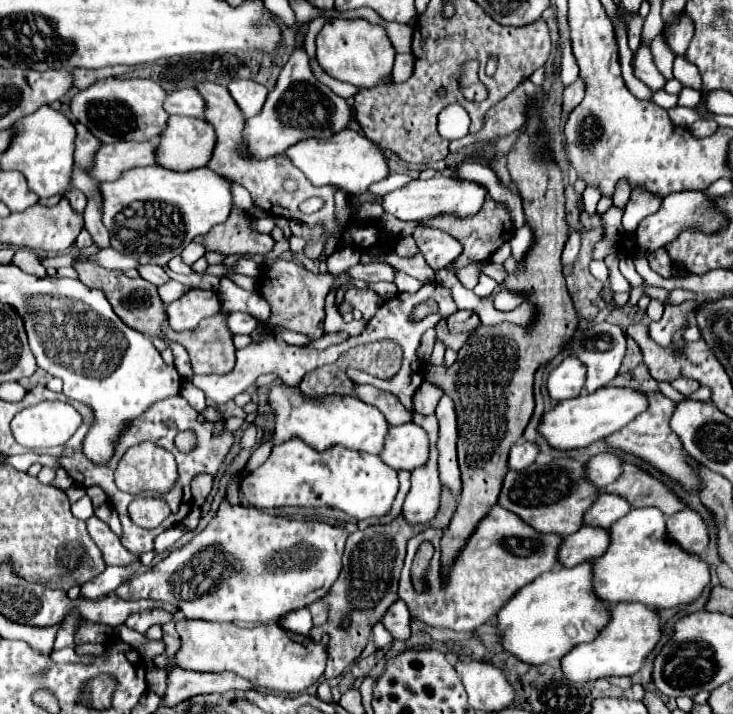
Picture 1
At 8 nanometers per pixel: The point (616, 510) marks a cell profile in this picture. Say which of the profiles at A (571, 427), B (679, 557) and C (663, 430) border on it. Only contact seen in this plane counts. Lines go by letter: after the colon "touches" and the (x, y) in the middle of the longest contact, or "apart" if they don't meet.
A: apart
B: touches (619, 519)
C: apart

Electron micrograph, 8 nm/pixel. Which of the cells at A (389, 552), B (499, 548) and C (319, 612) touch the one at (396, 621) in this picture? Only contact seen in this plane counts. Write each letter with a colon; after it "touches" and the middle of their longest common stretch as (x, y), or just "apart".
A: touches (388, 608)
B: touches (407, 606)
C: apart

